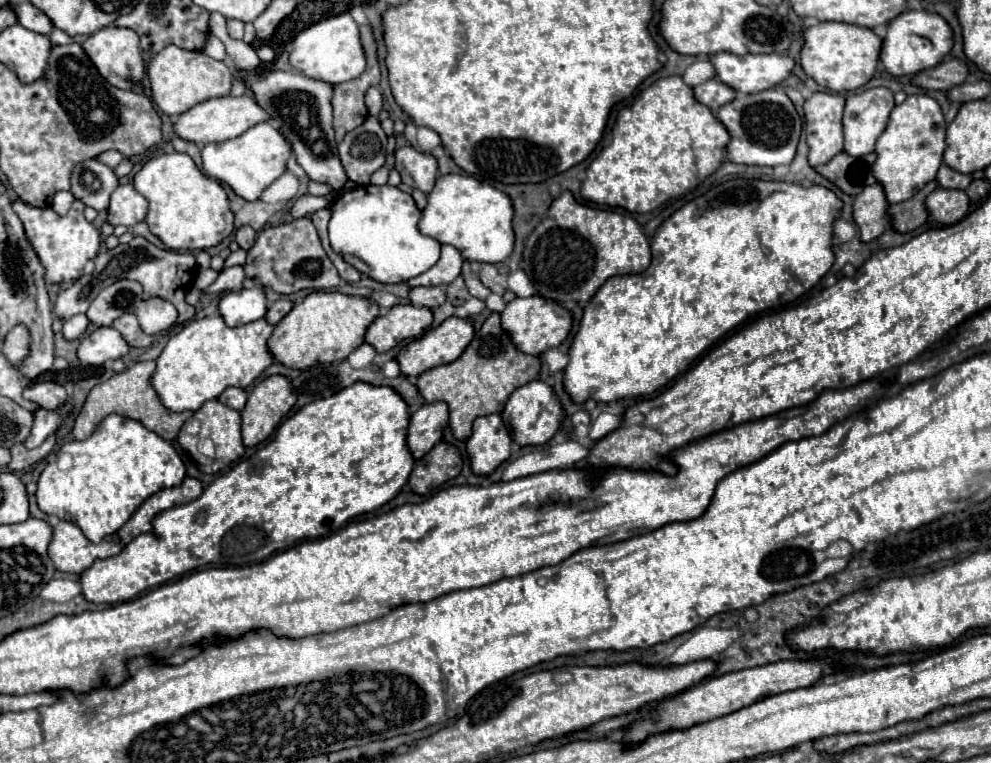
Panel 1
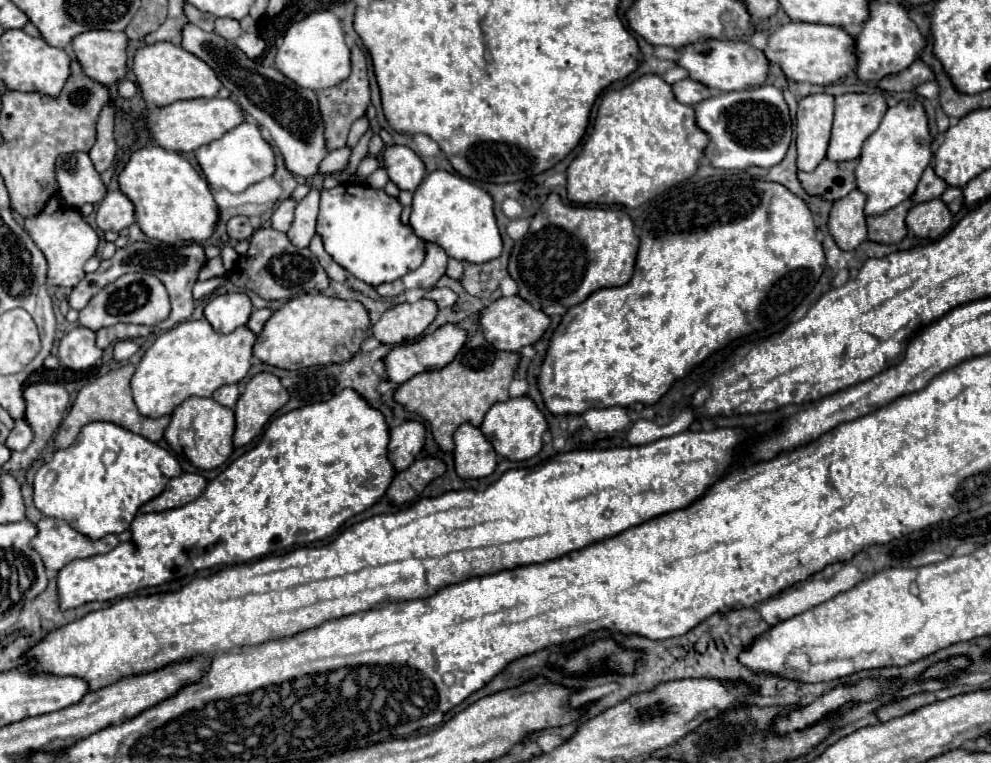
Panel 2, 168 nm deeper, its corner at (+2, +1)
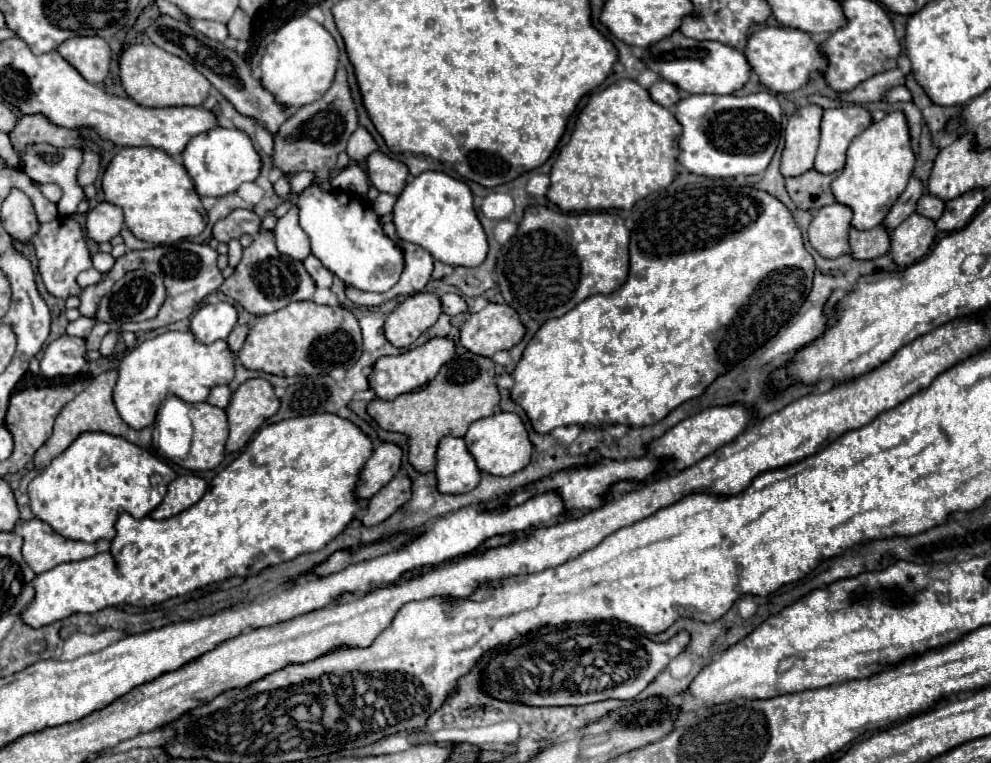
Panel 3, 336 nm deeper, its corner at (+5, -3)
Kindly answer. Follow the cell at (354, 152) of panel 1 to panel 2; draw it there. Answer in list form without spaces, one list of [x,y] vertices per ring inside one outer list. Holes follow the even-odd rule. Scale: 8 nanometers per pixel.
[[[343,146],[343,148],[339,148],[339,150],[331,150],[325,158],[323,158],[323,162],[319,164],[319,174],[335,174],[335,172],[341,172],[345,166],[347,166],[347,162],[349,162],[349,156],[351,156],[351,150],[347,148],[347,146]]]

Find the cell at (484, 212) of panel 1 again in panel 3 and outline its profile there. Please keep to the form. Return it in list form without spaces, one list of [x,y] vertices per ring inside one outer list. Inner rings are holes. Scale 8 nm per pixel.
[[[422,172],[412,178],[394,206],[396,234],[426,248],[434,260],[450,266],[480,266],[488,256],[488,238],[478,220],[470,186],[444,172]]]

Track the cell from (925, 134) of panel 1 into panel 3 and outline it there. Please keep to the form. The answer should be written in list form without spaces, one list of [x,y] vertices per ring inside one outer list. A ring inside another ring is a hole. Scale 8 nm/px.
[[[900,110],[886,114],[880,122],[874,122],[852,140],[846,152],[846,166],[842,174],[832,182],[832,192],[836,196],[836,202],[846,204],[854,210],[854,228],[868,230],[884,222],[892,204],[904,192],[914,172],[914,162],[916,156],[910,148],[908,122],[904,112]]]

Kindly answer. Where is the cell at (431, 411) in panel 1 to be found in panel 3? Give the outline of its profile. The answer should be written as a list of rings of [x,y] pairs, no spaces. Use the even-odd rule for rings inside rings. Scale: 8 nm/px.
[[[380,442],[372,458],[362,468],[356,496],[372,498],[380,488],[384,488],[396,476],[400,464],[402,464],[402,448],[394,442]]]

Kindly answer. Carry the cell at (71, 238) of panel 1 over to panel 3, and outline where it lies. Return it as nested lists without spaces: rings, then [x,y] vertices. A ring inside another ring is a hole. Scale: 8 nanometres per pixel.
[[[58,216],[56,220],[52,220],[48,224],[40,224],[40,230],[32,236],[32,244],[36,248],[38,270],[40,270],[46,290],[58,298],[78,296],[82,292],[82,288],[78,286],[76,276],[82,270],[88,270],[92,266],[90,252],[88,252],[86,238],[82,234],[80,224],[72,216]]]

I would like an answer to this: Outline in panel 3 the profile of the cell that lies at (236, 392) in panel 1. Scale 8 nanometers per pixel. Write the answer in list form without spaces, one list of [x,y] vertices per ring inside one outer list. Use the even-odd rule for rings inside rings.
[[[214,386],[210,390],[210,396],[206,402],[212,406],[218,406],[218,408],[226,408],[230,404],[230,398],[232,398],[232,392],[228,390],[228,386]]]

